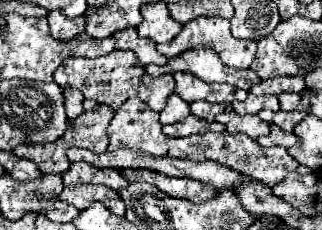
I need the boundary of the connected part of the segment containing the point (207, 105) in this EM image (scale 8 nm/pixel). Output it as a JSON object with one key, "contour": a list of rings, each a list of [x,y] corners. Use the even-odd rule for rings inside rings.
{"contour":[[[205,100],[191,102],[191,114],[197,116],[197,118],[203,118],[207,122],[213,122],[219,112],[229,112],[229,110],[231,110],[229,104],[211,104],[211,102],[205,102]]]}

